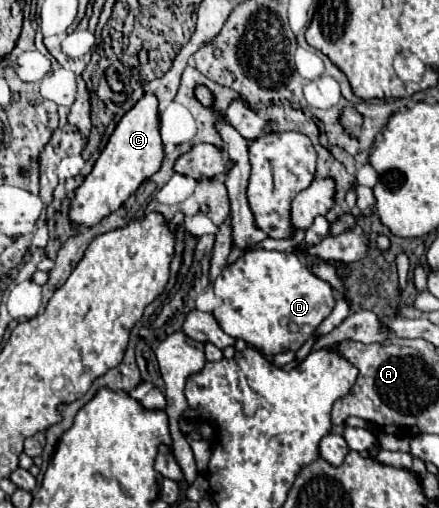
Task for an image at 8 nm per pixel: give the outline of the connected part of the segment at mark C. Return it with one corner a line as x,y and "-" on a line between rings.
145,93
117,123
117,127
115,127
113,135
109,137
105,149
101,151
99,159
95,161
93,171
85,177
83,185
77,187
77,191
75,191
75,197
71,201
71,221
73,223
77,223
79,227
97,225
103,217
117,211
139,189
139,185
143,181
147,181
153,173
159,171
161,161
163,161
163,141
159,139
159,109
157,109
157,105
159,105
159,101
155,99
155,95

